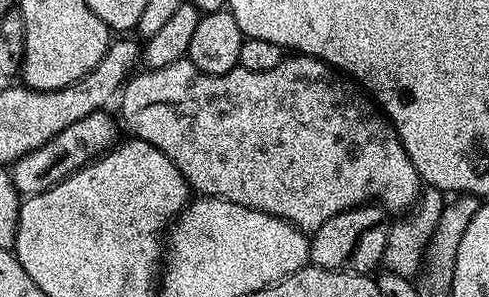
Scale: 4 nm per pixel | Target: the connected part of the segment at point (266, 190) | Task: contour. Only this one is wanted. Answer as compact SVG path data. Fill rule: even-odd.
M286 55L279 65L272 67L272 71L248 71L237 68L224 75L202 73L194 68L189 59L183 59L176 63L168 63L168 67L140 71L131 76L120 90L121 101L121 124L125 128L127 125L134 132L131 134L137 140L148 143L156 147L156 151L168 155L168 159L180 171L180 175L184 175L184 179L195 194L219 197L228 203L240 203L240 207L252 207L256 211L264 211L268 215L279 217L282 221L290 222L307 235L312 235L317 229L324 227L324 223L328 223L328 219L332 219L337 213L357 209L358 206L367 203L377 203L387 211L409 210L424 188L422 177L416 171L416 167L412 167L412 159L408 159L408 153L404 151L404 145L400 143L393 125L381 112L372 108L371 98L353 80L339 73L333 65L327 65L325 61L315 57Z

